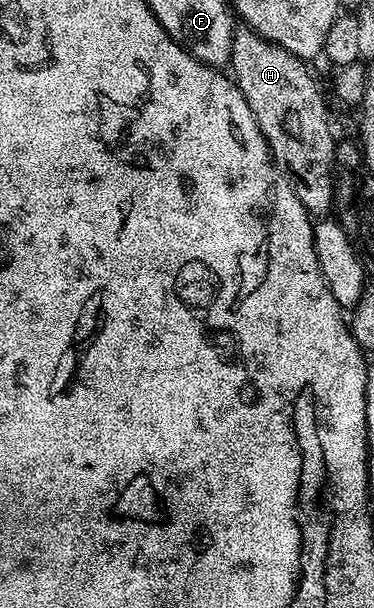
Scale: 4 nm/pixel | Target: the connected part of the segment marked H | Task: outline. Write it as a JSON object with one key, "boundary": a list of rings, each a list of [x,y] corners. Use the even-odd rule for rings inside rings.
{"boundary":[[[247,28],[237,29],[232,41],[231,77],[242,92],[246,104],[250,104],[250,112],[254,112],[254,120],[260,125],[260,131],[268,142],[272,161],[295,186],[298,200],[302,200],[309,215],[328,216],[333,213],[336,201],[334,171],[338,166],[338,138],[332,135],[328,106],[324,103],[324,98],[320,95],[320,86],[312,79],[308,66],[309,63],[305,59],[286,52],[273,42],[268,42],[260,33]]]}

